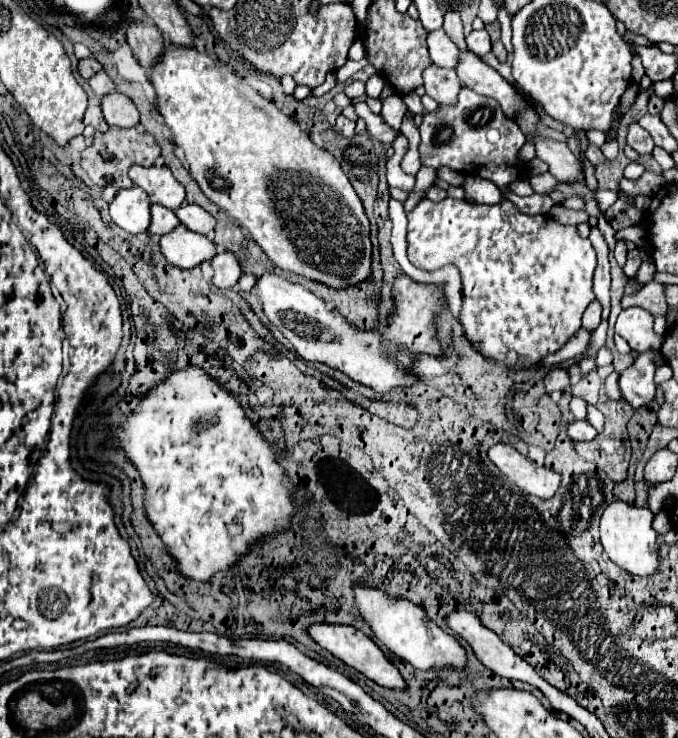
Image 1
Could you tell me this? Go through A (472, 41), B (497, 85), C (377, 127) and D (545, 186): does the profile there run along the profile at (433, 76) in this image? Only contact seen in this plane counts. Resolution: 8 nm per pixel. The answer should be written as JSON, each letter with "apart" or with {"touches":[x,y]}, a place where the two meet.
{"A":"apart","B":{"touches":[458,77]},"C":"apart","D":"apart"}

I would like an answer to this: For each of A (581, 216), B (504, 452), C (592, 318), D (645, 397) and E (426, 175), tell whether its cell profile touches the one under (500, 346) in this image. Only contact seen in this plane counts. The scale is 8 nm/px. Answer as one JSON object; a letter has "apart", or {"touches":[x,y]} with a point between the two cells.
{"A":{"touches":[561,222]},"B":"apart","C":{"touches":[585,310]},"D":"apart","E":{"touches":[416,204]}}

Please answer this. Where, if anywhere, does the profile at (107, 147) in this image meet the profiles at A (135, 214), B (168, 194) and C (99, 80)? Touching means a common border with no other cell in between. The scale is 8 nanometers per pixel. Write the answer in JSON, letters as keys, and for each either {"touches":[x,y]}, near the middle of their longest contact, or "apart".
{"A":{"touches":[126,188]},"B":{"touches":[141,166]},"C":"apart"}

